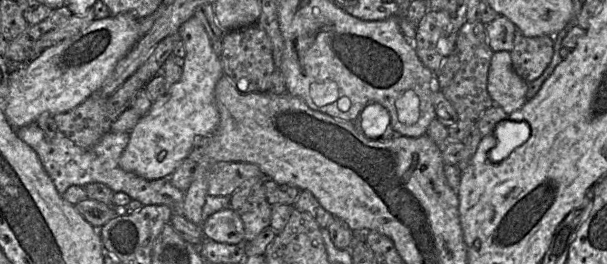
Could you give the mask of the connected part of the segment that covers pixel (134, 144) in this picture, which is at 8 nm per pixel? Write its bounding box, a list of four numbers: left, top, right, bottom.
[119,16,223,180]

